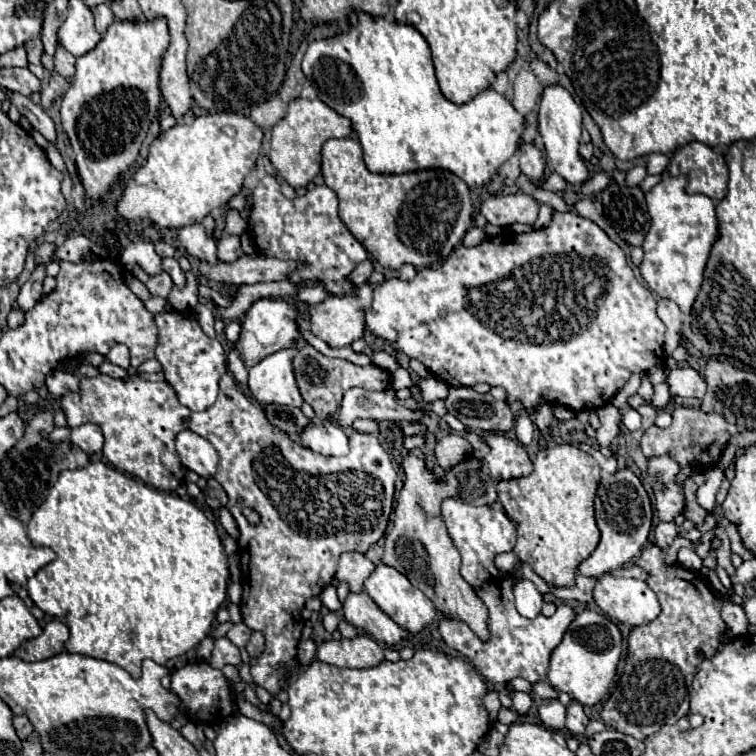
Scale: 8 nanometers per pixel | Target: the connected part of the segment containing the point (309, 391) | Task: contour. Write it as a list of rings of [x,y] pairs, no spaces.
[[[312,345],[302,347],[292,361],[292,369],[294,369],[294,377],[296,377],[296,385],[302,393],[302,399],[312,405],[312,409],[316,411],[316,417],[320,419],[328,419],[336,413],[340,401],[342,401],[342,393],[346,393],[350,387],[364,387],[364,389],[374,389],[374,391],[382,391],[390,387],[390,375],[378,367],[358,367],[346,359],[332,359],[322,355],[320,351],[316,351]]]

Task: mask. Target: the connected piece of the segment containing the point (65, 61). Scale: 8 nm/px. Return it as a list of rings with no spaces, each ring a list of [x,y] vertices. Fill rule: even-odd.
[[[58,45],[58,51],[54,55],[54,67],[56,67],[56,71],[60,75],[64,75],[64,77],[72,77],[76,73],[74,65],[76,65],[76,57],[70,51],[62,49],[62,45]]]

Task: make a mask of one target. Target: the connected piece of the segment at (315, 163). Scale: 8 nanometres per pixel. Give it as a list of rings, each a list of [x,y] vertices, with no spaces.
[[[294,99],[288,105],[288,115],[272,129],[272,145],[268,151],[268,159],[272,161],[278,175],[288,181],[294,189],[306,187],[320,173],[320,151],[328,139],[350,137],[352,127],[350,121],[338,115],[320,99]]]

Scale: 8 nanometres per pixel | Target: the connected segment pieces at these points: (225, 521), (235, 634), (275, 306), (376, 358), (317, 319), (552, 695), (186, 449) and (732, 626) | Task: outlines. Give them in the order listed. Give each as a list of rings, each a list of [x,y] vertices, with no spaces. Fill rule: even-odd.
[[[220,509],[220,523],[222,523],[222,527],[226,529],[226,533],[232,537],[232,539],[238,539],[238,527],[236,527],[236,521],[234,521],[234,517],[230,515],[230,511],[228,509]]]
[[[238,623],[238,625],[234,625],[228,633],[226,633],[226,637],[240,649],[240,653],[242,653],[242,659],[244,659],[244,663],[248,663],[248,655],[246,655],[246,643],[248,643],[248,639],[250,639],[250,635],[252,635],[252,631],[244,625],[244,623]]]
[[[258,299],[252,303],[252,307],[248,309],[244,321],[242,321],[242,333],[240,339],[236,341],[236,351],[240,355],[240,359],[244,361],[246,369],[254,367],[256,363],[260,363],[264,357],[290,347],[298,337],[298,329],[296,329],[296,317],[298,311],[294,309],[294,305],[286,303],[286,301],[270,301],[270,299]]]
[[[383,350],[373,351],[370,357],[376,366],[389,372],[394,371],[398,367],[396,360]]]
[[[362,283],[356,289],[356,295],[346,295],[346,297],[328,297],[322,303],[310,305],[310,331],[322,339],[328,347],[332,349],[340,349],[340,347],[348,347],[354,339],[364,335],[366,323],[364,323],[364,313],[362,309],[366,309],[372,301],[372,285],[370,283]]]
[[[540,681],[538,685],[534,685],[534,693],[540,699],[558,699],[558,691],[554,687],[550,687],[548,681]]]
[[[180,431],[176,435],[176,453],[184,467],[208,479],[216,473],[218,453],[216,449],[194,431]]]
[[[730,599],[724,601],[722,619],[726,623],[726,635],[728,637],[738,637],[738,635],[748,633],[748,619],[746,619],[742,607],[730,603]]]

